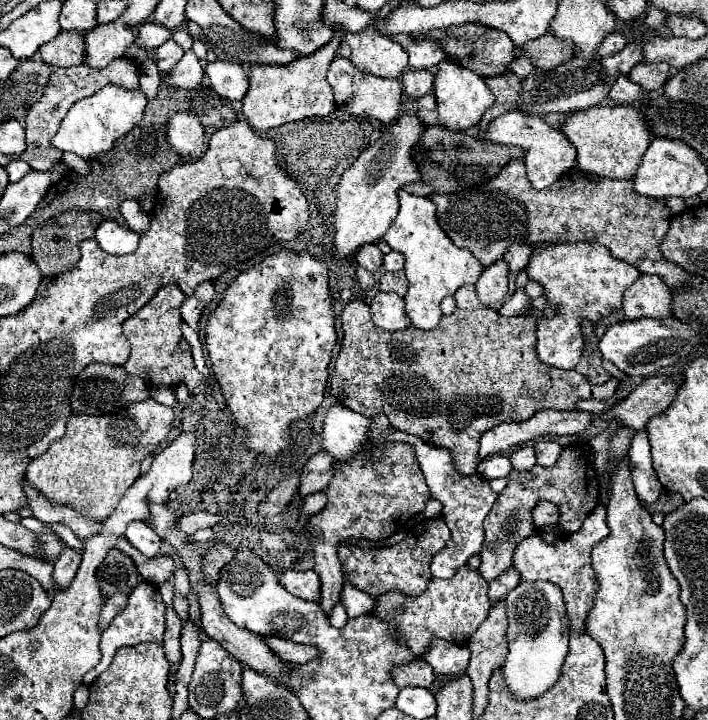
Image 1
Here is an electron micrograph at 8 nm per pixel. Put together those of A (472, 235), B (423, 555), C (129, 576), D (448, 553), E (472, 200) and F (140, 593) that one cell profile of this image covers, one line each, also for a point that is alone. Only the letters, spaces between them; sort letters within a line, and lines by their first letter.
A E
B
C
D
F

